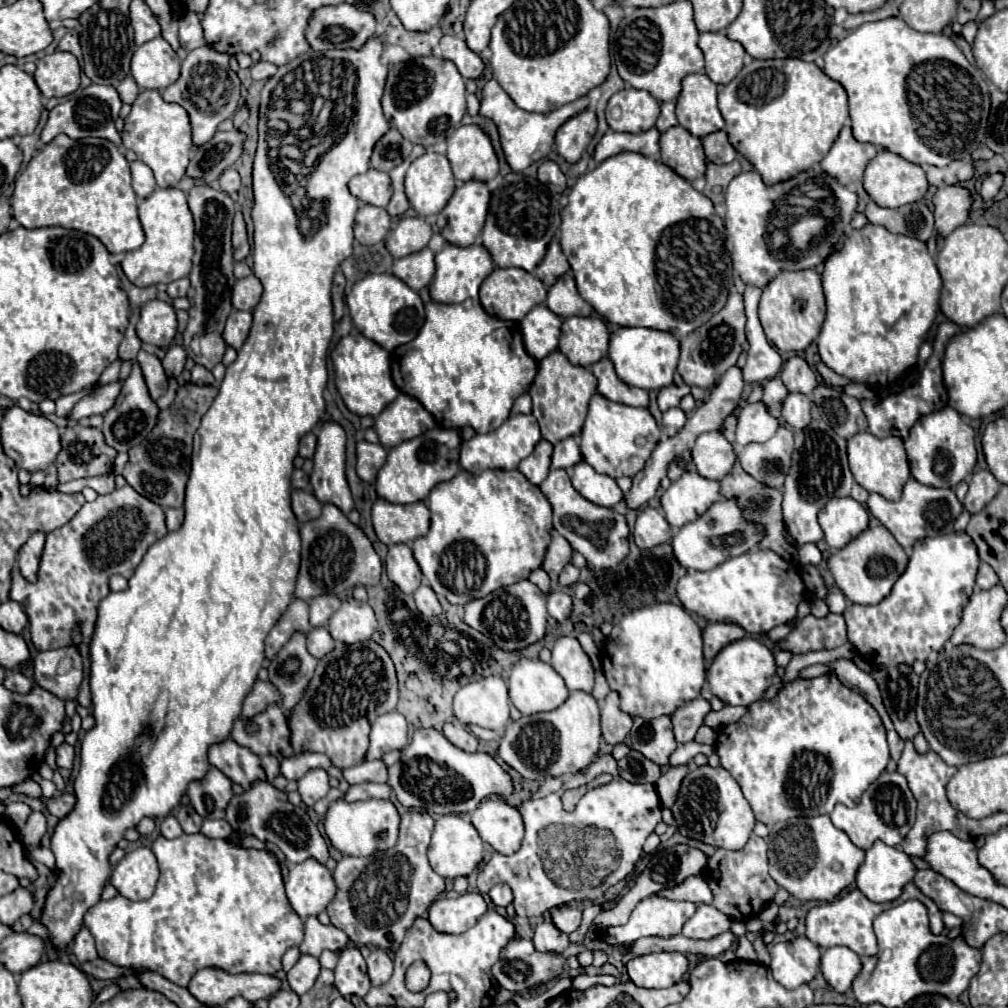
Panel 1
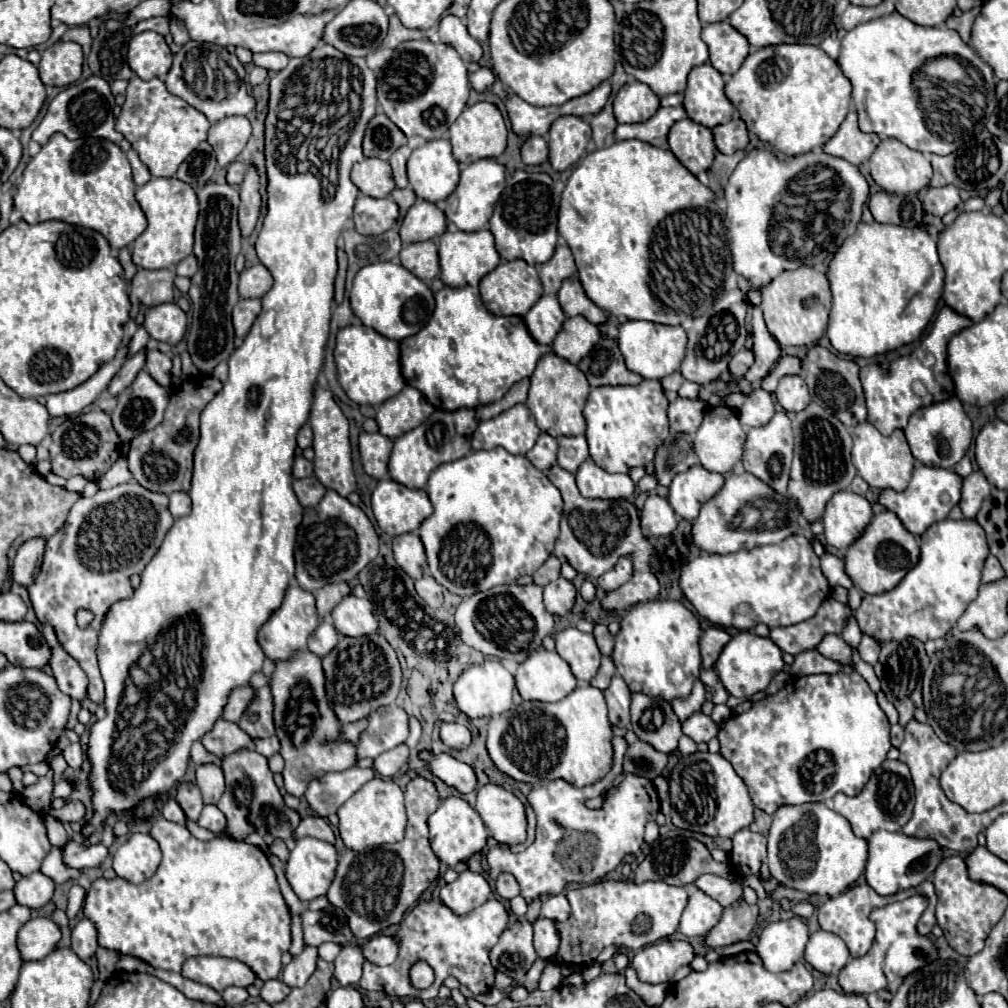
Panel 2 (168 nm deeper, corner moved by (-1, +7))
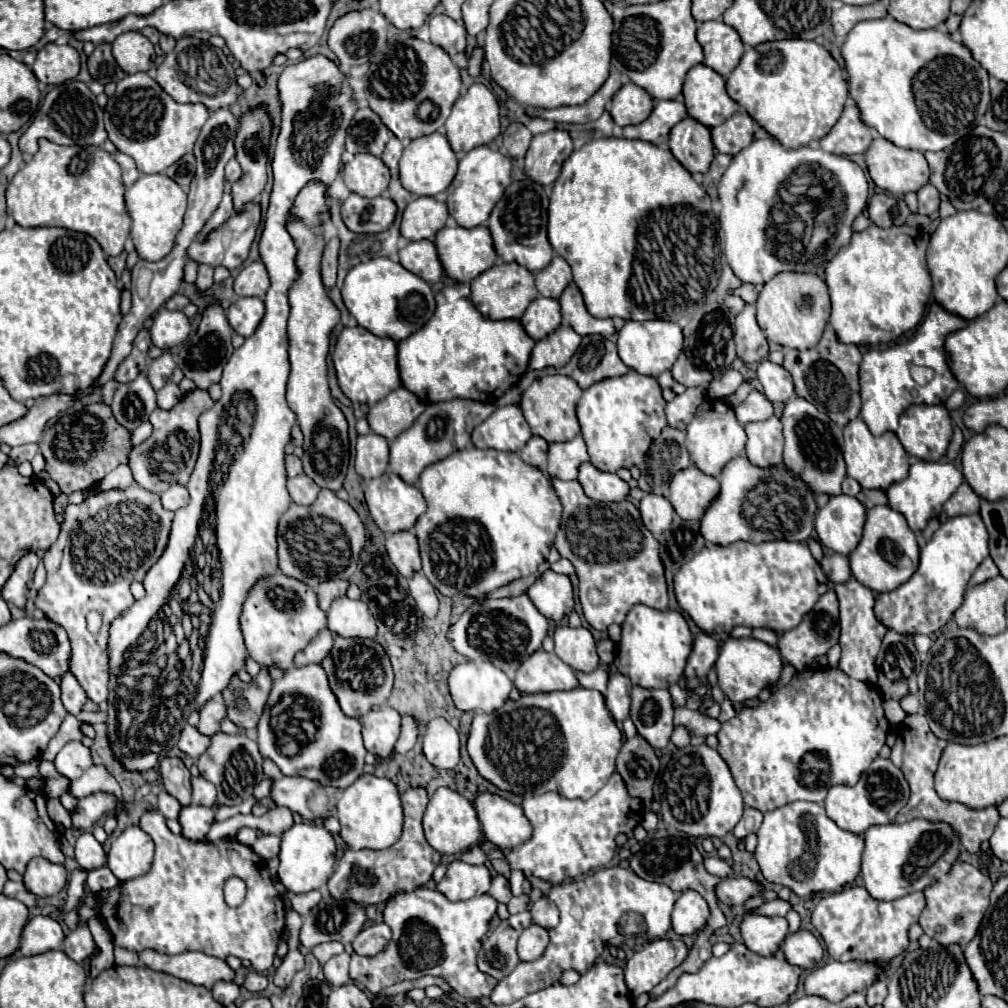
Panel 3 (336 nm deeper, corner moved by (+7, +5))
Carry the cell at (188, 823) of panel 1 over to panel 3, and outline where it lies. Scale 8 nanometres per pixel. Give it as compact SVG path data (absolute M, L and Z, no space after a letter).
M165 756L159 760L159 772L165 784L165 790L175 796L181 806L191 804L191 774L181 758Z

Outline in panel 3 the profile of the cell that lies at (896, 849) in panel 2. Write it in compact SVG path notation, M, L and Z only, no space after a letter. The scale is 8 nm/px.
M915 818L903 824L891 822L871 826L865 832L863 882L867 892L877 900L897 900L915 890L925 890L951 870L961 854L961 840L953 826Z

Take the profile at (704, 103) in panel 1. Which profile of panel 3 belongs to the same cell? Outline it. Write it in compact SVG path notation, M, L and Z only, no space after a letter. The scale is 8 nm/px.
M697 64L687 72L683 96L689 116L709 128L723 124L739 110L739 104L725 90L723 76L705 64Z

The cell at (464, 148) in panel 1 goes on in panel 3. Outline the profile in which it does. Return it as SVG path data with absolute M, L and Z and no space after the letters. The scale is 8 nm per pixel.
M471 84L467 88L467 92L455 100L451 114L445 122L451 148L455 152L469 152L475 146L489 144L501 132L501 120L499 118L501 118L499 116L499 104L497 104L497 98L493 96L493 92L485 84Z

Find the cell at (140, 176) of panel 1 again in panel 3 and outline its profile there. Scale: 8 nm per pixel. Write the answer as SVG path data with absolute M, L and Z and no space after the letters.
M117 152L117 154L115 154L115 160L117 160L117 164L119 164L121 170L123 170L123 184L125 184L125 186L131 186L131 184L139 178L139 170L137 170L133 158L127 156L127 154Z

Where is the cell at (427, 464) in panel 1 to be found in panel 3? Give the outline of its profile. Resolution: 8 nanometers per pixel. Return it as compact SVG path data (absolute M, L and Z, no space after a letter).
M455 398L455 400L445 400L445 402L433 402L425 408L425 412L407 428L403 434L399 434L391 442L391 460L389 466L395 474L399 474L405 482L417 484L421 472L437 462L447 458L449 454L463 450L469 440L471 432L475 426L479 426L487 416L495 412L495 404L487 402L477 402L477 400L465 400L465 398Z

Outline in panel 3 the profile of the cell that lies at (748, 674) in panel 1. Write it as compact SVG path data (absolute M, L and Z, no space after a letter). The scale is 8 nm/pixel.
M727 638L715 662L715 670L717 670L719 686L725 692L725 696L733 702L745 702L755 698L763 688L779 680L779 674L783 670L783 660L775 646L769 646L757 638L741 638L741 640Z

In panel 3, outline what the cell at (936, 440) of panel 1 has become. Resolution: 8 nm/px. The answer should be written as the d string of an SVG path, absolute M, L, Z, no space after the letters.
M911 406L899 418L899 430L895 432L903 448L921 460L941 460L951 440L951 418L945 406Z

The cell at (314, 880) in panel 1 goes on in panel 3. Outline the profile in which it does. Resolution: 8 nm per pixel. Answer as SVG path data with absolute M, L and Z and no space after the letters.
M293 824L289 830L281 834L281 850L279 850L279 880L293 894L305 894L311 890L319 890L327 884L335 870L335 840L333 834L321 824Z

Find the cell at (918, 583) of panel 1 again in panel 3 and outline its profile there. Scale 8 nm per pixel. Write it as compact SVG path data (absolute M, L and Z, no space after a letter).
M969 514L969 516L949 518L933 534L931 542L927 542L925 548L921 548L921 562L919 562L917 572L905 584L901 584L897 590L877 596L877 600L875 600L877 618L885 626L889 626L889 628L893 628L893 630L897 630L901 634L931 634L931 632L937 632L939 628L945 626L947 620L953 618L953 612L961 606L965 586L967 586L971 574L975 572L975 568L987 556L989 556L989 534L987 534L987 528L985 528L981 516L979 514Z

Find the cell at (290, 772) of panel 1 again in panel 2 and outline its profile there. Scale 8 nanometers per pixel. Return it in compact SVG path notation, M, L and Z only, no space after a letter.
M383 706L367 720L369 724L355 744L357 758L375 758L403 744L409 736L409 716L399 706Z

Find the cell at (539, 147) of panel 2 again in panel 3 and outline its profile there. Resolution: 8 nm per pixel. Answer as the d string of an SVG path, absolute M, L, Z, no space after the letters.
M511 122L503 134L503 146L507 148L509 156L525 156L527 146L533 134L519 122Z

